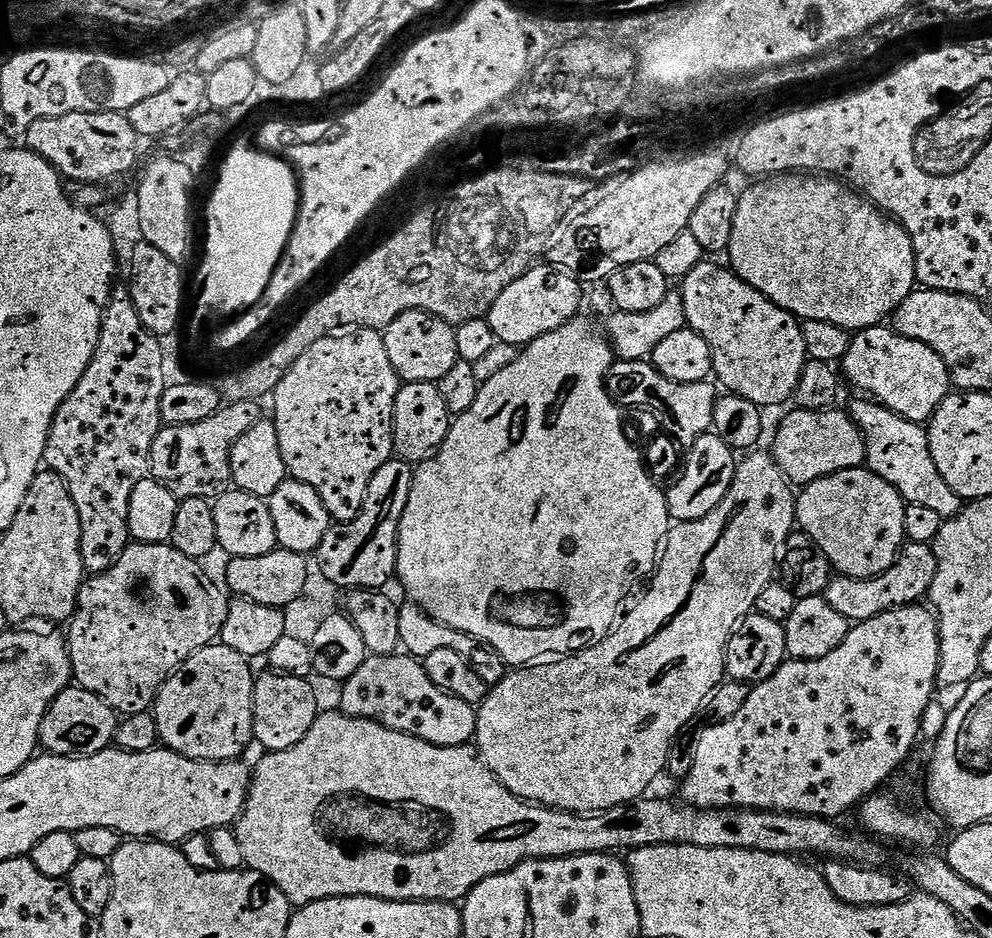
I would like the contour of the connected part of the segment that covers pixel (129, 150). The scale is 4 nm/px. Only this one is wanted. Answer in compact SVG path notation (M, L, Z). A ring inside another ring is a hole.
M75 112L58 118L42 118L25 130L22 140L29 152L37 152L46 158L46 162L50 162L50 166L54 166L65 181L103 185L107 185L108 180L126 175L135 166L136 151L142 144L141 137L137 136L134 126L130 126L127 115L122 112Z

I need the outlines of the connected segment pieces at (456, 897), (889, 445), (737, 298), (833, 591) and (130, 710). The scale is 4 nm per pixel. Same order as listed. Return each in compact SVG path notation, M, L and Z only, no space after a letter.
M333 710L333 712L321 711L316 717L314 726L306 730L306 738L298 742L290 750L278 750L277 752L264 752L261 760L257 762L256 768L251 769L252 785L248 787L248 797L244 803L244 809L239 818L236 819L234 831L242 846L239 859L244 860L251 871L262 874L286 898L293 906L313 904L316 900L329 900L335 896L373 896L383 900L435 900L437 902L460 902L464 897L478 886L486 878L494 878L494 874L502 874L506 870L514 870L514 866L524 864L528 860L557 860L563 856L585 856L591 852L602 852L605 854L615 853L616 848L631 850L634 848L645 848L655 844L689 844L699 848L733 848L734 850L754 850L765 852L771 856L791 856L793 858L812 858L808 856L825 856L828 862L843 862L845 864L857 864L859 868L875 868L877 870L885 867L884 859L888 852L883 848L885 845L879 839L868 834L855 836L852 832L843 832L839 823L828 818L818 816L799 816L789 812L759 812L753 808L695 808L692 804L672 800L648 800L641 798L633 804L623 804L617 808L611 808L603 814L577 814L575 812L560 812L557 808L546 808L542 804L534 804L531 800L523 800L514 795L506 786L502 786L500 779L492 773L490 766L480 757L475 747L463 744L462 746L434 746L430 742L422 742L422 738L414 738L410 734L402 734L398 730L390 730L373 720L366 718L354 718L345 712Z
M871 398L856 399L860 400L853 402L850 415L864 436L868 471L890 482L890 486L894 486L894 490L898 490L898 494L904 499L905 505L926 506L945 521L951 516L957 516L962 507L961 498L954 494L954 490L950 490L950 486L946 486L946 478L942 478L942 474L938 474L938 466L934 466L927 427L894 414L894 410Z
M705 262L694 266L694 270L690 270L690 274L686 274L682 281L682 295L684 298L684 309L686 310L686 325L692 331L699 334L702 338L706 338L706 346L710 346L710 354L712 355L712 371L715 379L721 385L725 384L727 391L734 396L741 396L750 402L754 402L761 410L769 410L768 408L776 408L779 404L784 404L793 399L798 390L798 378L802 378L802 370L805 364L808 363L808 351L806 350L806 342L802 338L802 330L800 329L801 321L793 316L791 312L780 308L774 302L770 302L770 298L766 298L758 290L754 290L754 286L750 286L746 282L742 282L742 278L738 278L731 267L720 264L711 264Z
M908 542L900 549L899 560L894 566L890 566L890 570L886 570L886 574L878 574L869 580L859 580L839 574L833 575L823 597L826 602L830 602L830 606L834 606L834 610L838 610L838 614L842 614L842 618L846 618L850 622L869 620L878 618L878 614L886 614L895 608L907 608L909 604L920 604L927 597L930 586L934 582L934 574L938 574L938 558L935 547L932 544Z
M129 543L110 570L89 575L80 587L76 612L67 625L66 639L75 683L98 694L121 717L149 711L160 688L176 669L207 644L219 641L230 596L208 577L205 565L166 544Z

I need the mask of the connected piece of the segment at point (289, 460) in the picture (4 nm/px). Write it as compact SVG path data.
M348 330L343 334L333 334L324 340L314 342L314 346L310 346L310 350L306 350L306 354L302 354L302 358L298 358L298 362L294 362L294 366L290 366L286 378L282 378L282 382L278 382L274 393L274 401L276 400L274 423L278 430L278 446L282 446L282 458L288 467L288 475L298 482L306 482L306 486L310 486L316 491L333 521L348 524L354 518L358 518L360 507L366 502L366 490L370 478L374 478L376 469L382 467L385 460L393 459L392 403L396 400L401 383L400 377L397 376L394 366L390 362L390 354L386 354L384 349L384 337L376 330Z

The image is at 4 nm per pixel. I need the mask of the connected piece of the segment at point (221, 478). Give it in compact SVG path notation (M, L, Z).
M233 400L225 403L206 422L190 426L164 426L152 447L152 471L180 500L206 498L215 501L233 487L230 456L234 442L262 418L261 405L254 400Z

